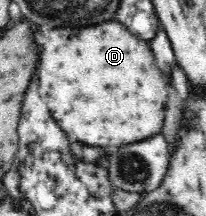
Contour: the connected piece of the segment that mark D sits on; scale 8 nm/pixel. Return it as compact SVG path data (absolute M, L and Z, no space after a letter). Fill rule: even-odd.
M107 19L93 27L51 29L47 33L39 33L35 39L41 45L37 67L37 87L41 99L45 99L53 119L71 141L93 147L119 147L161 133L167 103L167 83L153 61L147 41L131 35L117 19Z

